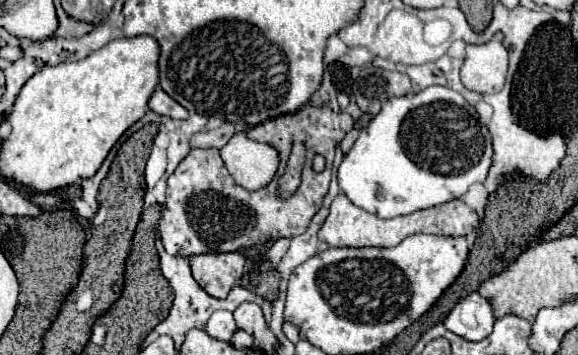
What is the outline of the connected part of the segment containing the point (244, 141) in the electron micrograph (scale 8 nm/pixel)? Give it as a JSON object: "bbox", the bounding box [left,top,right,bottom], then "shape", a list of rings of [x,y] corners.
{"bbox":[221,133,279,191],"shape":[[[235,133],[221,149],[221,159],[231,177],[245,189],[257,191],[265,187],[279,165],[277,151],[271,145],[257,143],[245,133]]]}

